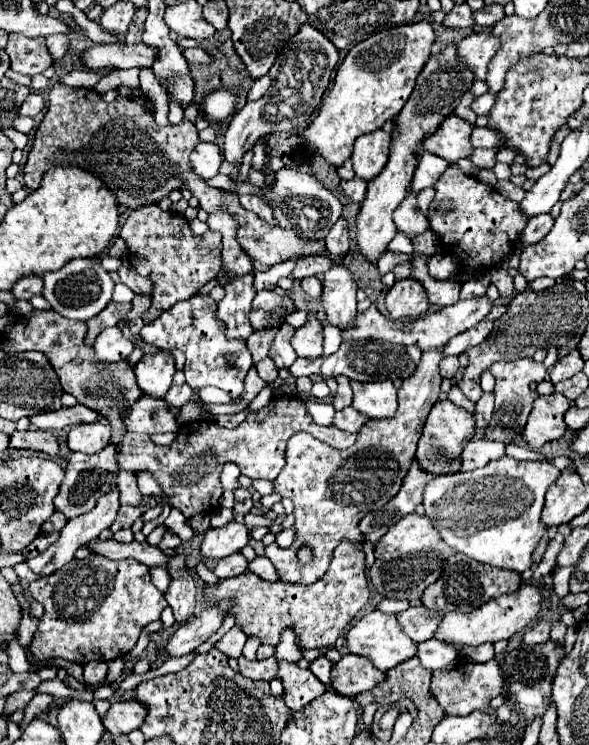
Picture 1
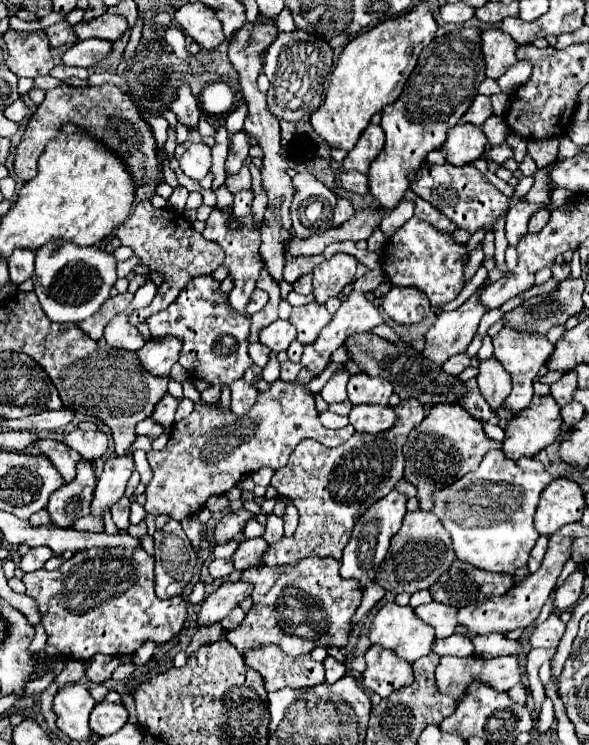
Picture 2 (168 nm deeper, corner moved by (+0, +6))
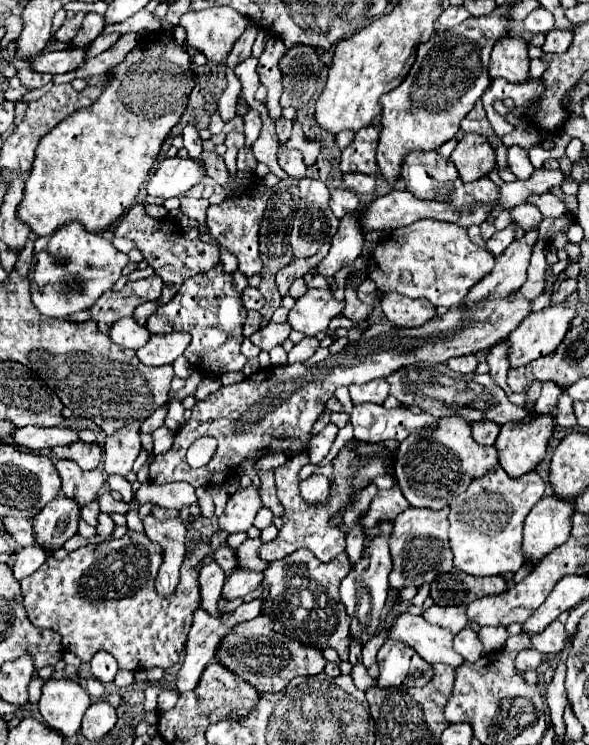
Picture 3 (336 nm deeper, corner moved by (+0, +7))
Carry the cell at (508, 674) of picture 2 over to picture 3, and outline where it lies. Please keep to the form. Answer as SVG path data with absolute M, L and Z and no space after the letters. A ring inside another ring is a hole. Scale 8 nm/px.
M526 649L516 657L516 669L528 671L528 669L538 669L546 661L546 655L536 651L536 649Z

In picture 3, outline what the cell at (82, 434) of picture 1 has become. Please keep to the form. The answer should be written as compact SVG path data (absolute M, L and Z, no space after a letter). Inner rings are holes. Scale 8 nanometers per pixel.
M78 441L76 445L70 445L70 447L56 447L56 449L52 449L52 453L54 453L56 459L76 461L84 471L98 469L100 467L100 459L102 459L100 445L96 445L96 443L86 445L82 441Z

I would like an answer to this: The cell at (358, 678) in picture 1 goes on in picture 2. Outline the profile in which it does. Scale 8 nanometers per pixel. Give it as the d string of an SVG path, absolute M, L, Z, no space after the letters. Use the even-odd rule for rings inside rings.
M372 644L366 652L366 670L360 674L360 684L366 692L376 692L386 698L392 690L412 684L412 668L408 660L396 658L390 650Z

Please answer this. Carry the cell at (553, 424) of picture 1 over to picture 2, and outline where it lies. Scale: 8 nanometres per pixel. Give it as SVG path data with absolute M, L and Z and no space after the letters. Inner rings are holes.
M534 396L532 406L528 410L522 410L516 418L512 418L506 426L506 436L504 436L504 452L510 458L520 458L520 456L536 456L542 448L550 446L558 434L560 434L562 418L560 418L560 406L558 402L552 402L552 396Z

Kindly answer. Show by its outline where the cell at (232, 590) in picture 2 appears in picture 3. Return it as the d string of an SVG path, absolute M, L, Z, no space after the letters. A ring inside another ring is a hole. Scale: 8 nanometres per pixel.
M238 567L234 573L228 575L228 579L224 583L224 589L222 589L222 595L228 597L228 599L244 597L246 593L254 591L256 587L260 587L262 585L262 579L264 579L262 573Z

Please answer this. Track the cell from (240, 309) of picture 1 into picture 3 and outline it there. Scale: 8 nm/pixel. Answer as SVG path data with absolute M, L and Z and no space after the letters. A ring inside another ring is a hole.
M254 179L254 183L260 183L256 197L238 195L238 197L230 197L228 201L224 201L220 205L210 205L208 219L206 219L210 235L222 247L226 247L230 253L234 253L238 257L240 271L246 273L246 277L262 271L262 261L260 261L260 253L258 253L258 231L260 231L260 223L264 217L268 197L270 197L270 189L262 183L262 179Z

